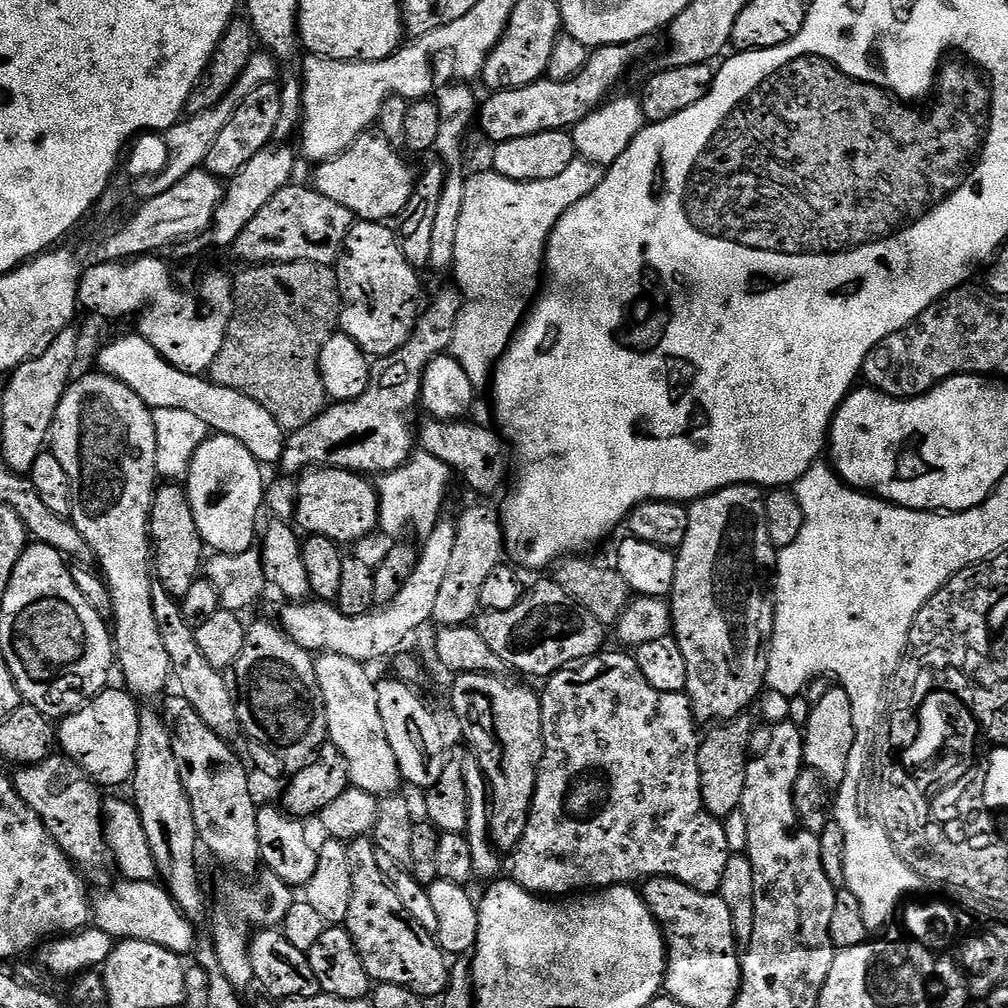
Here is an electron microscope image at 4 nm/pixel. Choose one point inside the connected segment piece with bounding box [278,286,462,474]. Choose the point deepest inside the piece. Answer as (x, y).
(371, 434)

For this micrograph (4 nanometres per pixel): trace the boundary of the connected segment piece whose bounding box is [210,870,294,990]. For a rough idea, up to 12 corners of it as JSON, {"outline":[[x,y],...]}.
{"outline":[[264,870],[224,888],[212,949],[237,990],[256,984],[254,930],[283,925],[293,885]]}

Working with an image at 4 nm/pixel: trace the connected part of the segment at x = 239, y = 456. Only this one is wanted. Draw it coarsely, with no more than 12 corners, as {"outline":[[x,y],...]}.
{"outline":[[212,434],[188,464],[198,534],[213,553],[253,547],[266,476]]}

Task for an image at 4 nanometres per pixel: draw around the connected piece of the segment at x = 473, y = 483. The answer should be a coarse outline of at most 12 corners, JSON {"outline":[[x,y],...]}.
{"outline":[[425,419],[418,444],[476,492],[504,484],[506,446],[467,419]]}

